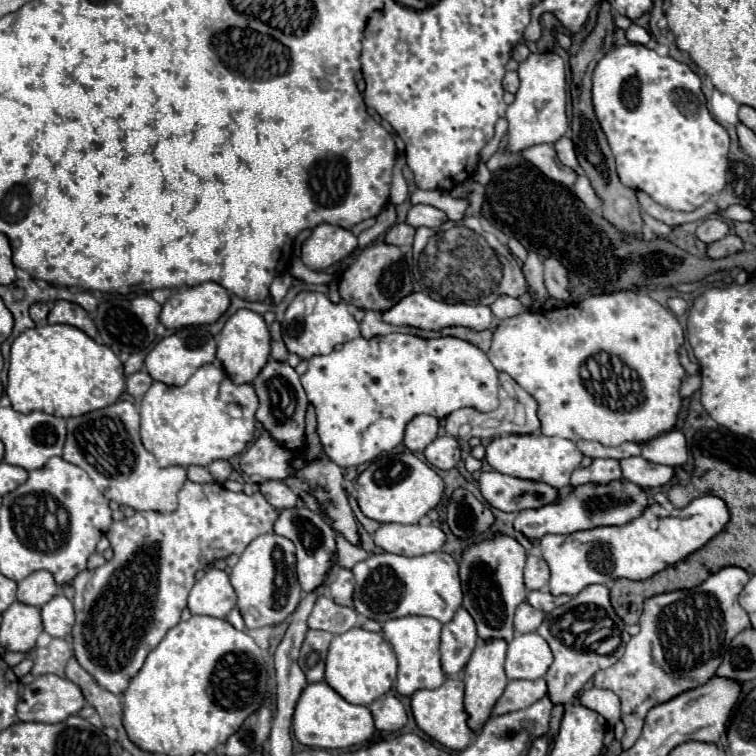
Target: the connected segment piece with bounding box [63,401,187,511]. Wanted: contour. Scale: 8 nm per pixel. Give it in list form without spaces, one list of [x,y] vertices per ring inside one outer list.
[[[117,401],[105,409],[69,417],[63,459],[81,467],[95,487],[111,501],[137,511],[173,511],[177,493],[187,479],[183,467],[159,467],[139,437],[139,413],[131,401]]]

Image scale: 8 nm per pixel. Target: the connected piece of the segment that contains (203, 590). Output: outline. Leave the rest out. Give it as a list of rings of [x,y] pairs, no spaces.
[[[209,569],[205,577],[193,585],[187,607],[193,615],[213,615],[223,619],[235,603],[237,595],[229,583],[229,575],[221,569]]]

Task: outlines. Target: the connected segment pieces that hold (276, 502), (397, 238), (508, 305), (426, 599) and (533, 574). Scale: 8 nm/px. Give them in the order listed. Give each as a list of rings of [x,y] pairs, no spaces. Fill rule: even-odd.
[[[265,481],[259,485],[259,491],[277,509],[293,509],[301,501],[299,495],[295,495],[283,481]]]
[[[395,223],[387,233],[385,233],[385,243],[391,243],[391,245],[411,245],[413,243],[413,235],[415,235],[415,229],[407,223]]]
[[[501,295],[495,299],[495,307],[491,305],[493,309],[493,315],[499,317],[499,319],[507,319],[507,317],[513,317],[513,315],[519,315],[525,307],[519,303],[519,299],[515,297],[509,297],[509,295]]]
[[[443,551],[425,553],[421,557],[379,553],[359,561],[351,571],[357,581],[353,607],[361,615],[381,623],[405,615],[425,615],[441,623],[449,623],[461,607],[461,581],[457,575],[457,561]]]
[[[529,555],[525,565],[525,587],[527,589],[547,589],[549,567],[543,557]]]

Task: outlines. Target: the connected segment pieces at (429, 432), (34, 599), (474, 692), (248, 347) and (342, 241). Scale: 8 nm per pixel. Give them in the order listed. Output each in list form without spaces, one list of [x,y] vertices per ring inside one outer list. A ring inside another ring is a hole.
[[[417,415],[405,427],[403,445],[409,451],[423,451],[439,433],[439,421],[431,415]]]
[[[35,571],[29,577],[25,577],[23,581],[19,581],[17,601],[41,607],[57,593],[59,593],[59,587],[49,571]]]
[[[479,639],[477,647],[465,667],[465,709],[469,713],[469,727],[479,733],[483,723],[489,719],[491,709],[495,705],[495,701],[501,697],[501,693],[505,691],[507,685],[507,677],[503,671],[503,663],[505,663],[505,651],[507,651],[507,641],[505,639]]]
[[[249,309],[233,313],[217,335],[217,359],[233,383],[251,383],[269,361],[269,329],[265,319]]]
[[[317,225],[309,239],[303,243],[301,259],[313,271],[329,269],[331,265],[343,261],[357,247],[357,237],[335,225]]]

